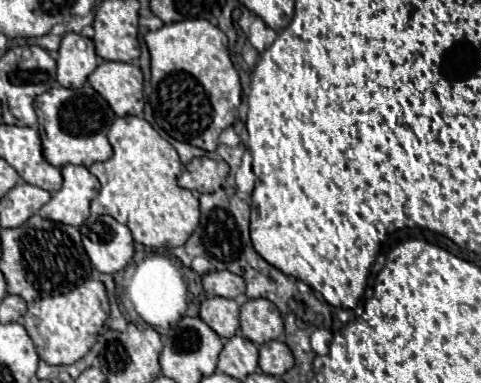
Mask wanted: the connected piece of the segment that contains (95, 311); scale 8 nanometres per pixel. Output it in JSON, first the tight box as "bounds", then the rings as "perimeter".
{"bounds":[24,279,110,365],"perimeter":[[[88,279],[78,289],[66,295],[48,297],[30,303],[24,315],[24,327],[32,337],[40,359],[44,359],[50,365],[72,365],[92,349],[108,315],[110,315],[110,305],[104,283]]]}

